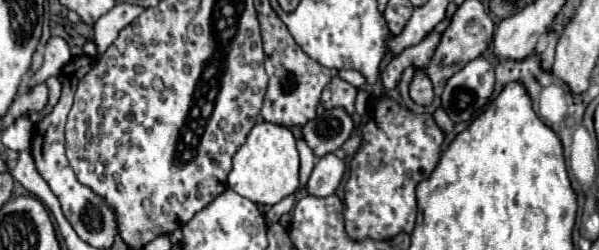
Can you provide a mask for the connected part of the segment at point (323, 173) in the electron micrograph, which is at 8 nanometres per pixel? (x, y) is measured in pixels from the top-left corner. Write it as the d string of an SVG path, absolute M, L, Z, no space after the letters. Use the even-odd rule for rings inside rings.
M332 153L324 155L314 165L314 171L310 175L306 191L310 195L314 195L314 197L328 197L328 195L332 195L336 191L336 187L340 185L344 171L346 171L346 165L344 165L342 159L338 159Z

